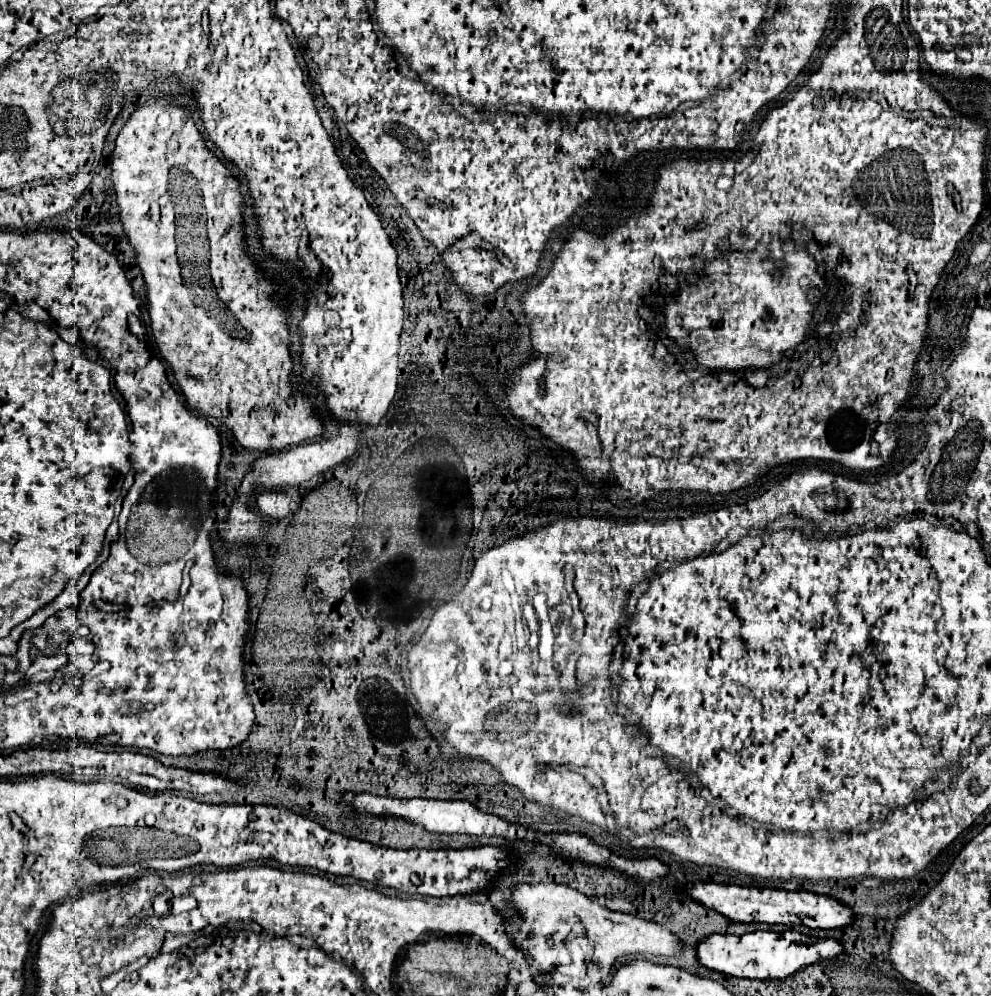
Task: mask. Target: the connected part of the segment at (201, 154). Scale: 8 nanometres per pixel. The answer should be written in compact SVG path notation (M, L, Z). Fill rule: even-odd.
M149 101L139 107L117 137L111 169L125 239L137 255L137 265L149 289L155 343L163 359L171 365L189 407L227 425L235 439L247 449L283 449L307 437L317 437L323 427L315 417L313 403L305 397L293 397L289 389L293 365L289 347L285 345L289 343L283 311L285 303L269 299L273 289L271 281L259 275L255 265L245 257L241 243L243 196L237 191L237 179L205 147L189 113L167 101ZM207 281L213 281L213 289L217 289L217 299L221 303L211 303Z

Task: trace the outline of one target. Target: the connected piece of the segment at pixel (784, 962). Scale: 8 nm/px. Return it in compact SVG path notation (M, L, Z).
M755 931L741 937L735 935L713 935L699 943L697 955L701 965L721 971L733 977L747 977L747 979L785 979L795 975L799 969L815 965L819 961L831 961L845 951L843 943L835 937L811 937L797 931Z

